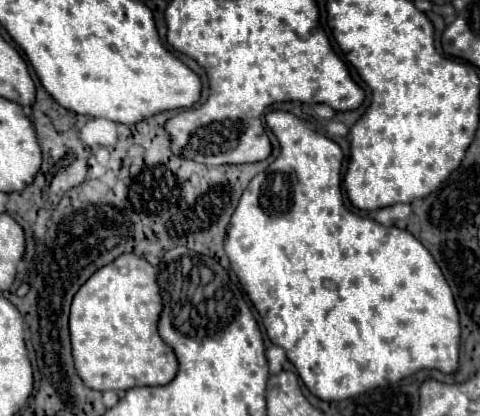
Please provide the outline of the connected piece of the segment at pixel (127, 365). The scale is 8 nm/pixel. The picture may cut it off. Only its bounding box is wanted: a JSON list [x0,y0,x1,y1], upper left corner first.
[69,255,177,391]

